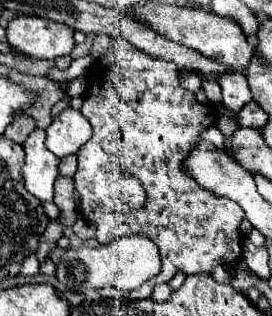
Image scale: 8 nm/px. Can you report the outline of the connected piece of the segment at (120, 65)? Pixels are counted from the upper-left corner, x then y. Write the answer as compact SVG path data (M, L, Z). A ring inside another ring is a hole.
M112 39L108 53L94 63L90 77L90 89L80 111L92 125L92 137L78 151L78 171L74 175L74 187L80 193L80 211L96 225L96 239L100 243L110 243L126 235L144 235L158 245L162 259L162 271L140 289L124 291L124 299L150 297L152 287L170 281L178 269L192 275L210 273L218 265L232 267L238 263L242 259L240 223L244 219L244 211L230 199L218 197L200 187L182 165L200 141L200 133L216 123L214 107L198 103L190 91L180 87L178 67L174 63L148 57L124 39ZM124 173L134 173L142 181L146 189L146 205L142 209L128 209L124 201Z

